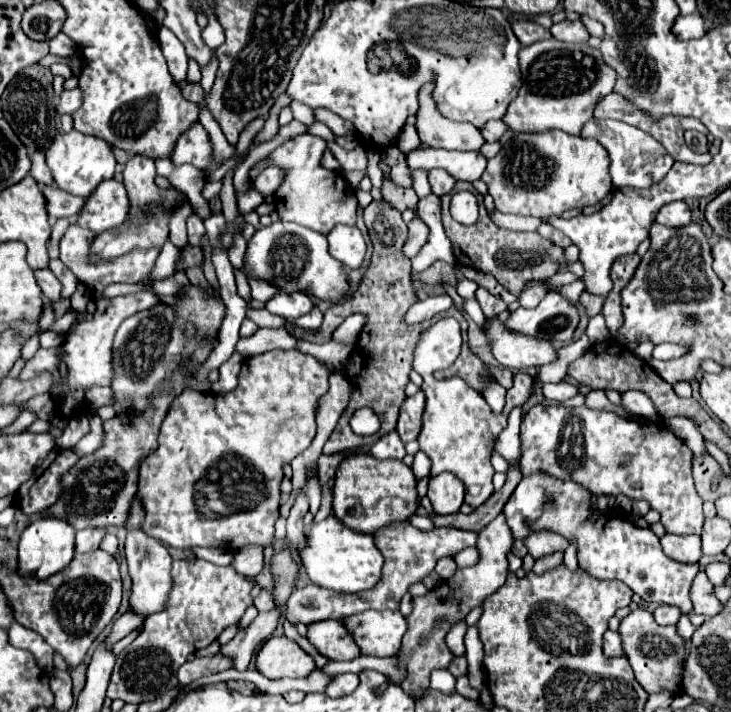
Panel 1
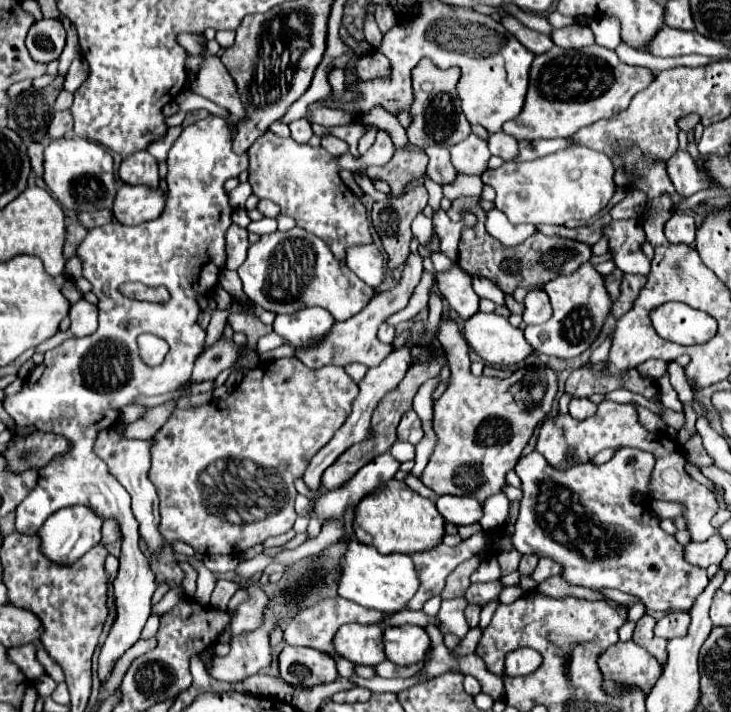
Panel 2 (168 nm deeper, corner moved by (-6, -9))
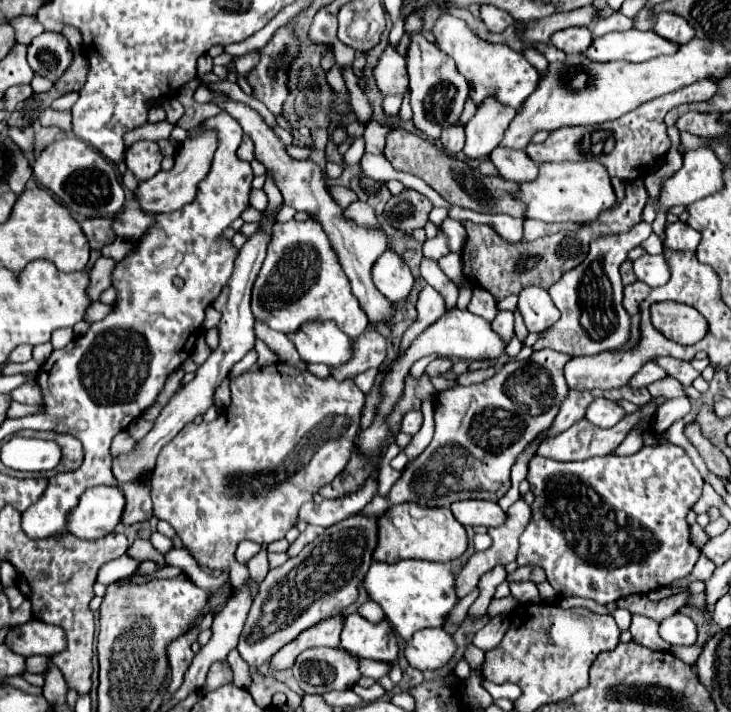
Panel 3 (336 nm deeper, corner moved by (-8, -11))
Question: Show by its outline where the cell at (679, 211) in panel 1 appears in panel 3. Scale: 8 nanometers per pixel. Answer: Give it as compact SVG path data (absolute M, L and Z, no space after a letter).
M674 221L666 227L666 239L664 245L670 249L678 249L678 251L694 251L698 247L700 241L700 233L694 231L688 223L682 221Z

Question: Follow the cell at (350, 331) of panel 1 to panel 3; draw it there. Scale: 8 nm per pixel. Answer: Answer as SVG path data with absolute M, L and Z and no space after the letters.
M436 235L434 239L428 239L426 243L424 243L424 257L426 259L434 259L434 261L438 261L440 257L444 257L444 255L448 255L450 251L448 251L448 247L446 247L446 239L444 239L444 235Z

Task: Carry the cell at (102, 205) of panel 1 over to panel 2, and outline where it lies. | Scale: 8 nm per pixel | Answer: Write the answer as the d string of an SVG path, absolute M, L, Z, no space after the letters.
M122 185L116 193L114 201L114 217L124 225L140 225L144 221L152 221L162 215L166 207L166 193L158 189L150 189L148 185Z

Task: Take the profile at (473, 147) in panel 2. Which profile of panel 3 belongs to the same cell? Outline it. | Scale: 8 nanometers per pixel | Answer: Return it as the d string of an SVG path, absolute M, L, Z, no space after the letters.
M486 99L466 125L464 155L470 161L486 159L492 149L502 141L502 135L514 115L516 111L504 107L502 103L496 103L496 99Z

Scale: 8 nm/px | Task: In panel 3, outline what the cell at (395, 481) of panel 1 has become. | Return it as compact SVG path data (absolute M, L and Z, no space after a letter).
M400 503L390 507L378 517L378 545L374 549L374 561L396 563L400 559L426 559L448 563L460 557L468 547L468 535L464 527L454 519L448 507L424 507L418 503Z

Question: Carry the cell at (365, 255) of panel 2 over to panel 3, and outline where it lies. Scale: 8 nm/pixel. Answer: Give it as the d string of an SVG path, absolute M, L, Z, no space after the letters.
M384 251L376 259L372 265L372 281L386 299L392 299L392 303L404 301L414 285L410 269L394 251Z

